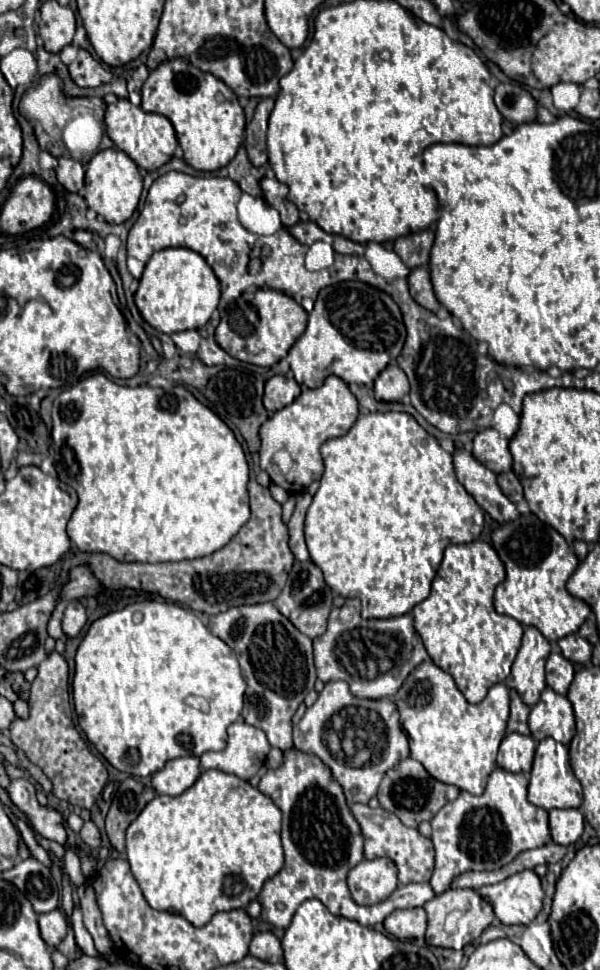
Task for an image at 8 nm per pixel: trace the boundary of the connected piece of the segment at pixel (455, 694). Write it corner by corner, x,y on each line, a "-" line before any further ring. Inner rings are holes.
424,661
396,691
394,703
400,713
400,725
410,741
410,757
422,763
434,779
456,785
462,791
482,795
488,775
496,769
498,745
506,733
510,711
506,685
494,685
484,701
470,705
446,671
432,661

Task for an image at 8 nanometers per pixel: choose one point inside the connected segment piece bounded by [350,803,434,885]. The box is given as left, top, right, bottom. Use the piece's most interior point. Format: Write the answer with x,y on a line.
385,835

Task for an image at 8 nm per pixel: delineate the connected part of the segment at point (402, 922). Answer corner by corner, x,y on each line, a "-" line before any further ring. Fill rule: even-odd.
422,907
396,909
384,919
384,927
396,939
424,939
426,911

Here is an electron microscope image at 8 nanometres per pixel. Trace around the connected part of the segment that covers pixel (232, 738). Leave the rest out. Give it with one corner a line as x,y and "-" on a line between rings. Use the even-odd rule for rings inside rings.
234,721
228,727
228,741
222,751
204,753
200,757
200,767
218,769
232,773
240,779
250,779
264,765
264,759
270,751
270,743
262,729
250,727
244,721

